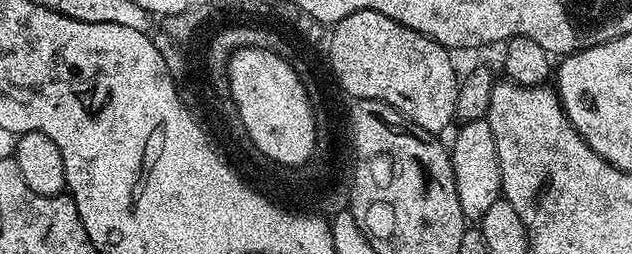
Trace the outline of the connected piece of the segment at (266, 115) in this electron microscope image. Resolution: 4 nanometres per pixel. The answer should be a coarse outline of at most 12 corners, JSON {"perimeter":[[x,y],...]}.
{"perimeter":[[282,53],[225,66],[241,124],[269,160],[311,162],[317,125]]}

